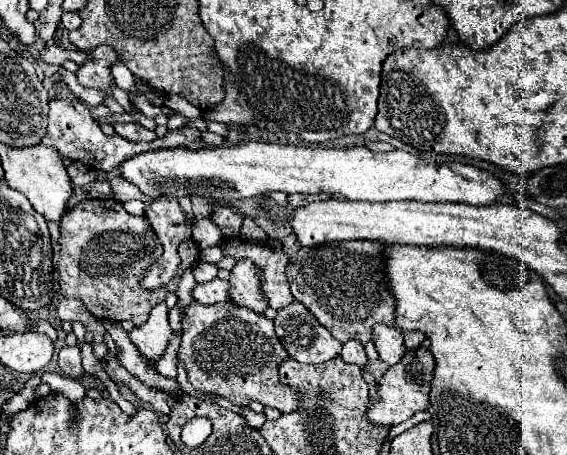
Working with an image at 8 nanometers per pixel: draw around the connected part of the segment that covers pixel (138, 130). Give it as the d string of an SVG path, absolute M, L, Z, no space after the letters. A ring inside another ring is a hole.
M115 123L113 125L115 133L121 135L123 139L129 139L129 141L145 141L145 143L151 143L153 139L157 139L155 131L149 131L145 129L143 125L137 125L137 123Z

